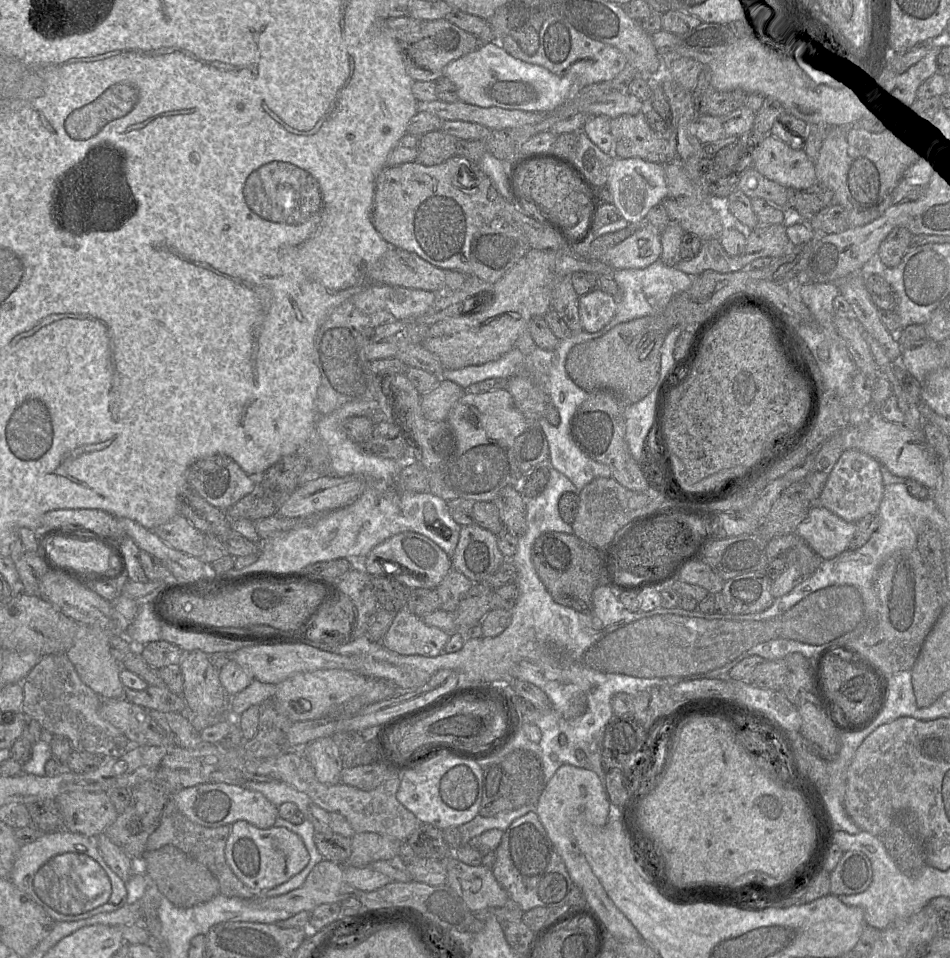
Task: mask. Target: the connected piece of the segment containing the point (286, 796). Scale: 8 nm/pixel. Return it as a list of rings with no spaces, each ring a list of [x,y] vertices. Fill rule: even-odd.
[[[280,780],[269,782],[251,781],[243,784],[242,787],[260,792],[277,807],[285,802],[294,803],[303,813],[305,819],[307,819],[308,810],[313,804],[308,795]]]

